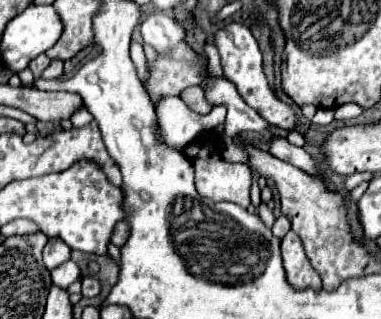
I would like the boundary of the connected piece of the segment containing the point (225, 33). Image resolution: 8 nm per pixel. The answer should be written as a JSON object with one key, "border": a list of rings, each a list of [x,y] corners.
{"border":[[[228,23],[222,31],[216,33],[216,47],[220,51],[222,57],[222,67],[226,77],[236,85],[238,93],[242,95],[242,99],[254,109],[258,111],[260,117],[264,117],[268,121],[268,125],[272,127],[280,127],[286,131],[300,131],[300,119],[294,113],[294,109],[282,101],[278,101],[268,85],[268,79],[262,71],[262,55],[258,49],[258,43],[254,39],[254,35],[250,33],[248,27],[244,27],[242,23]]]}

